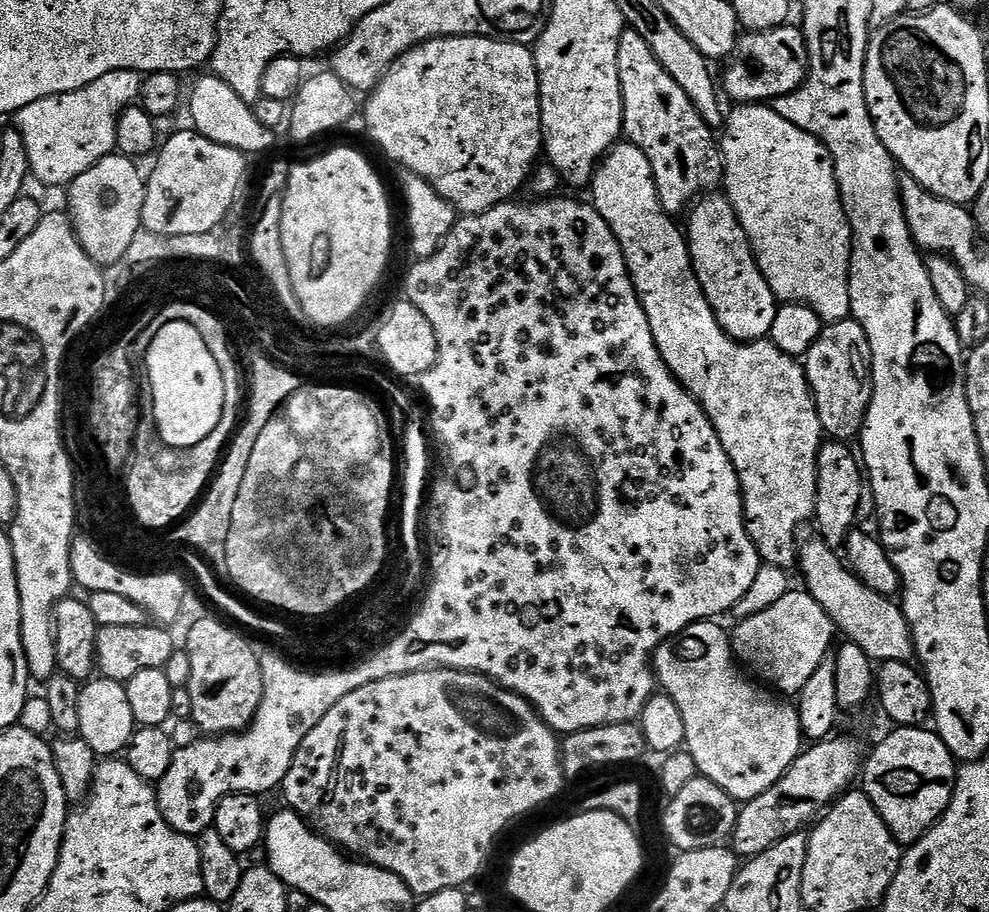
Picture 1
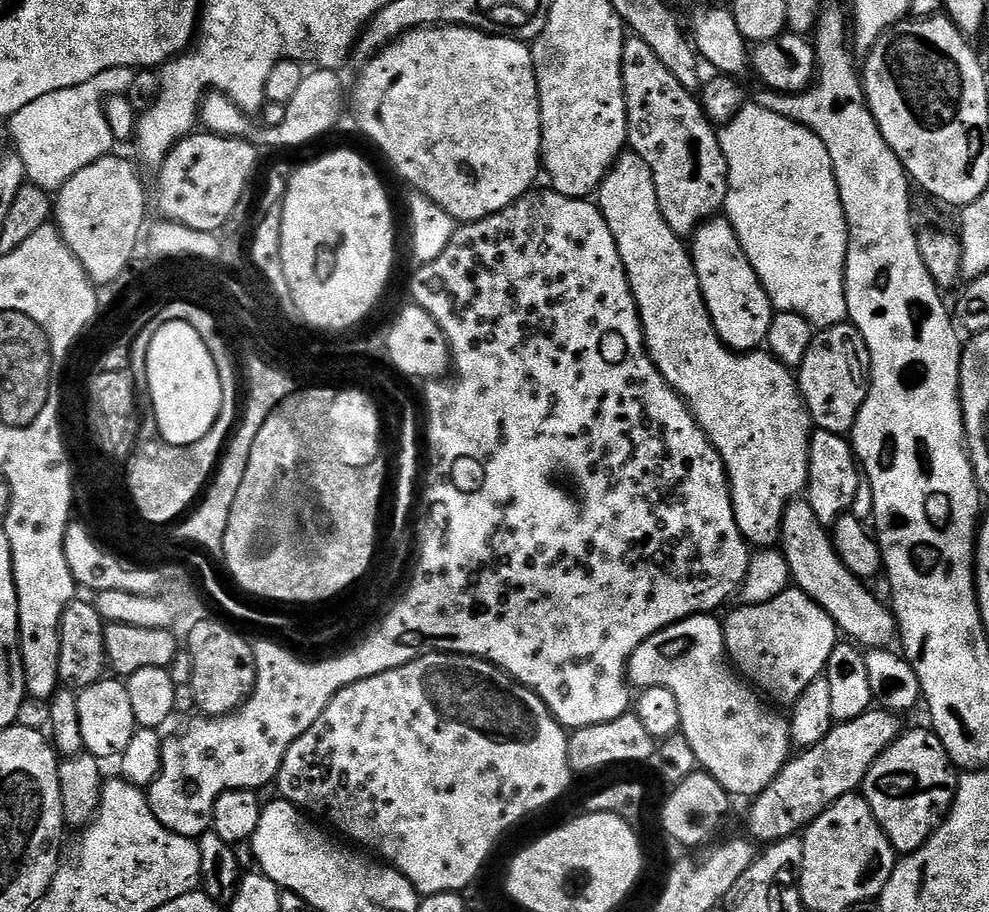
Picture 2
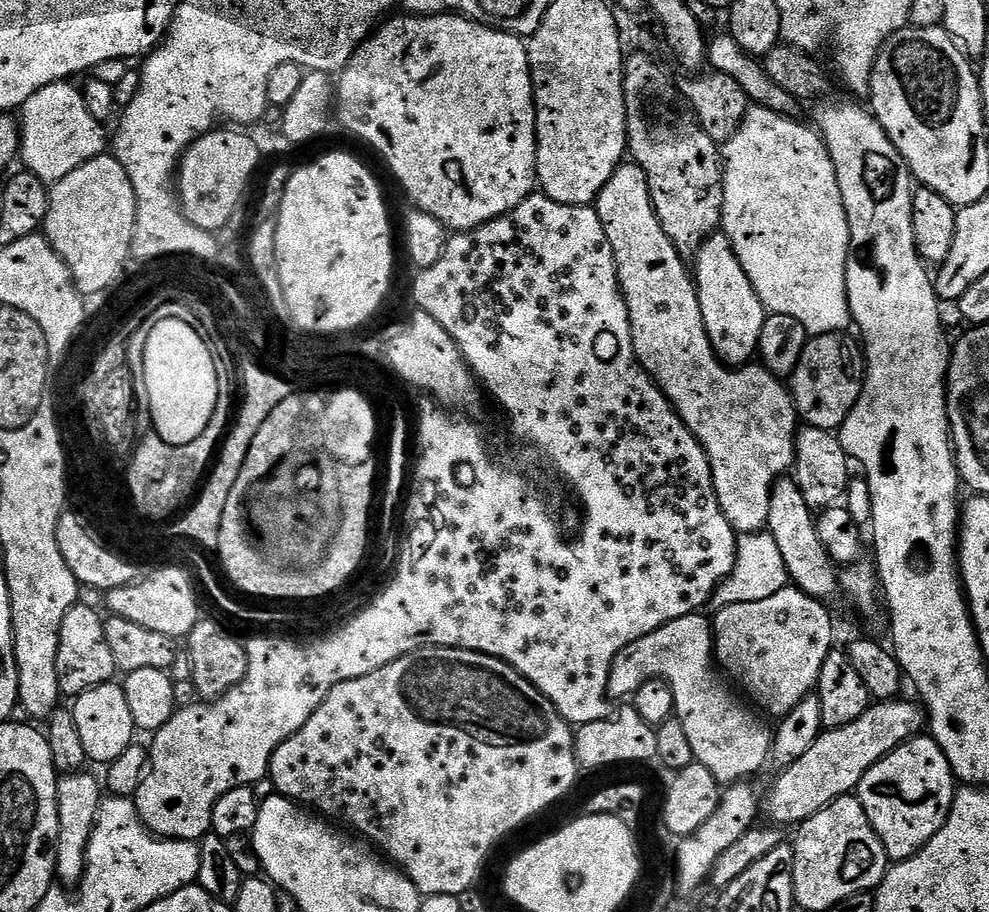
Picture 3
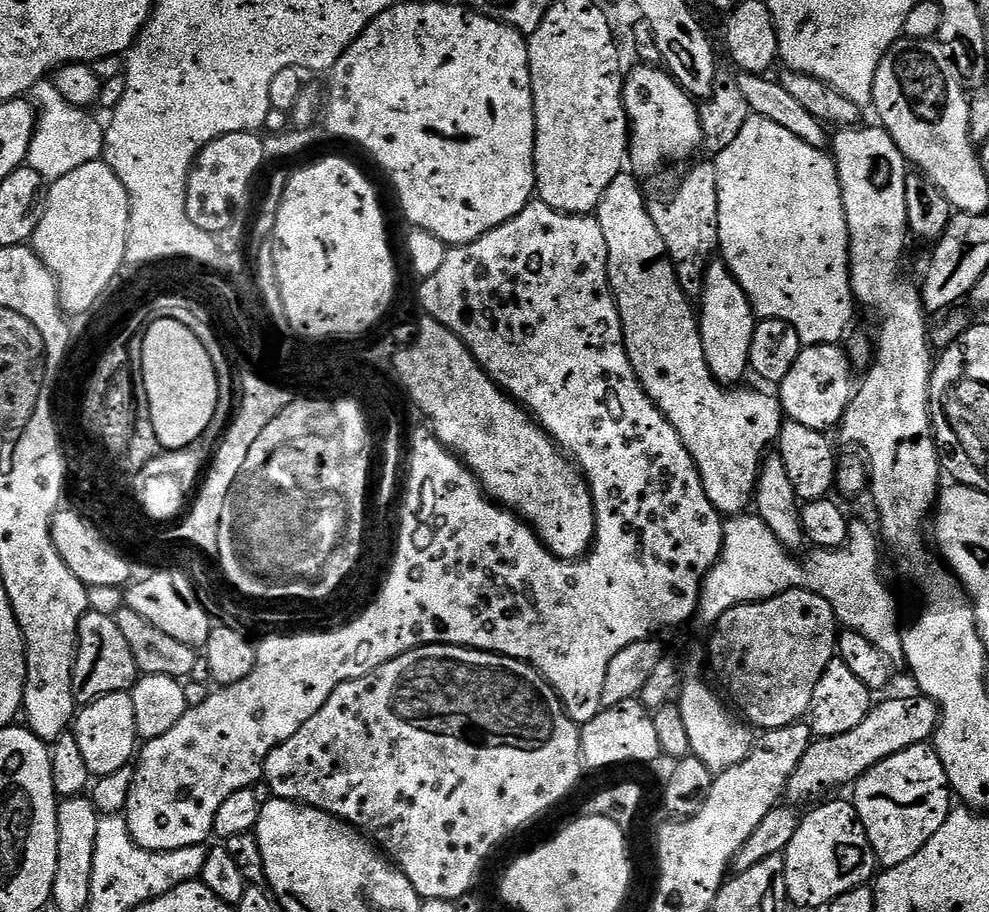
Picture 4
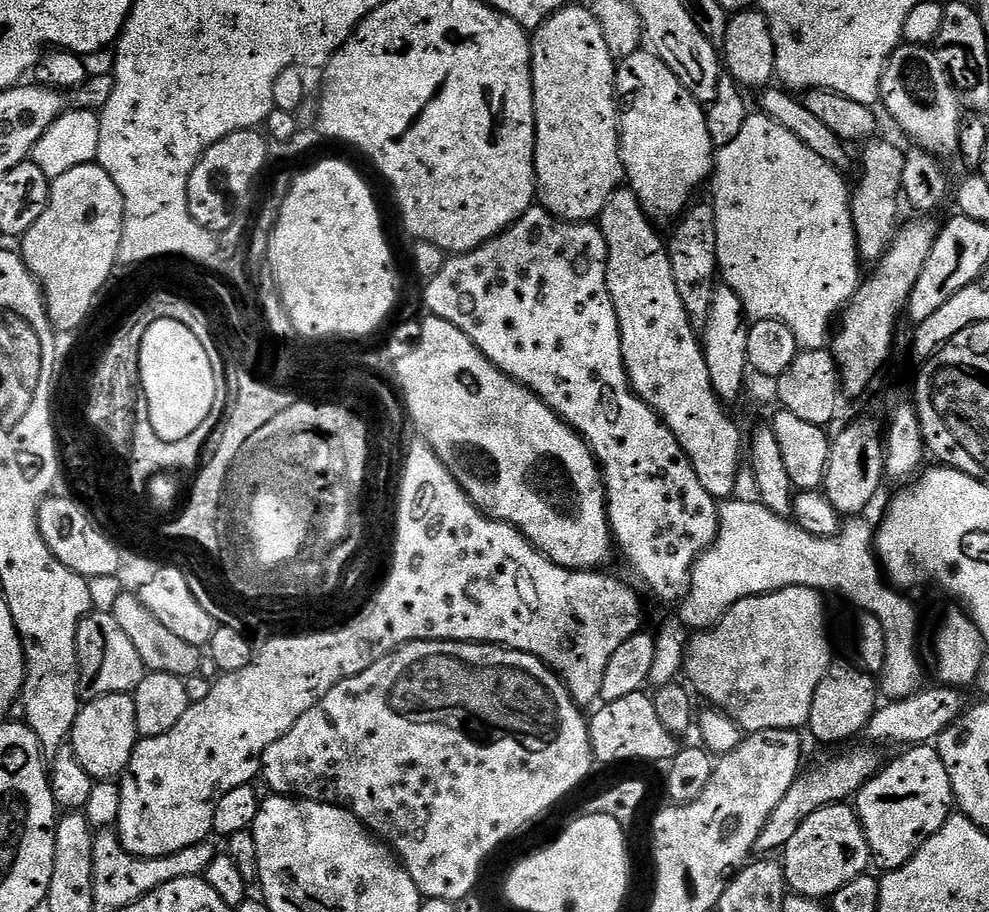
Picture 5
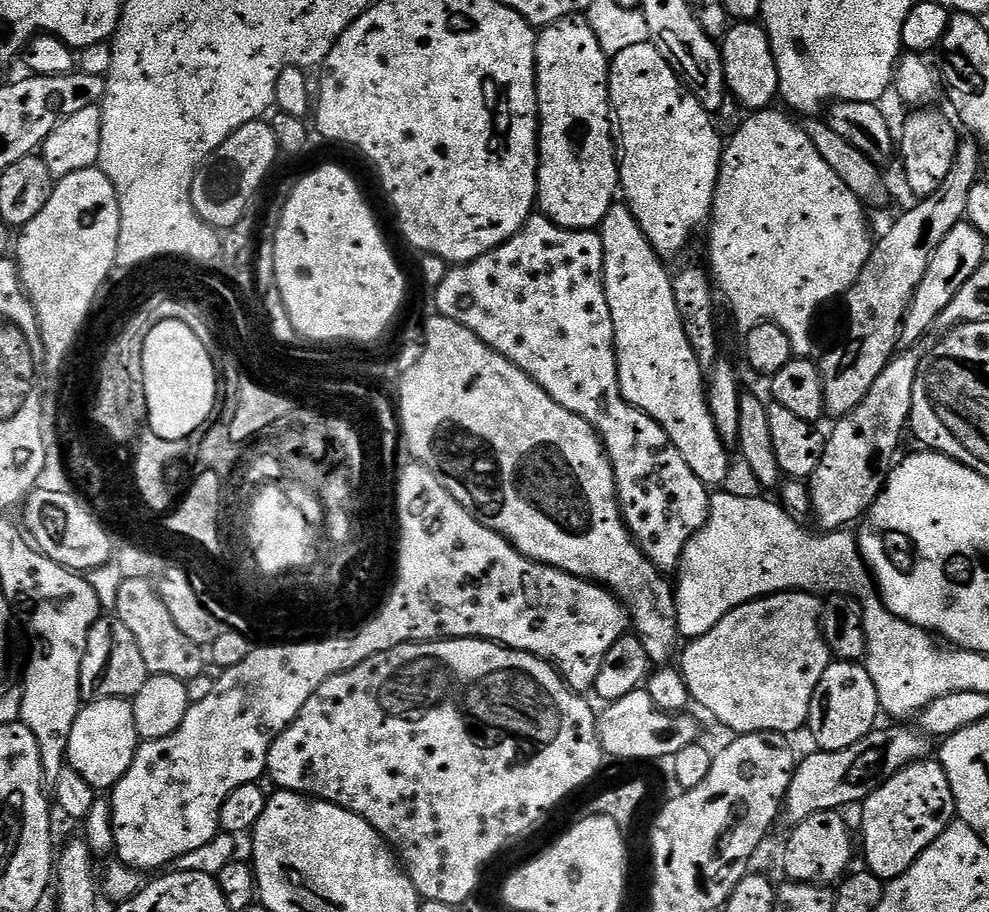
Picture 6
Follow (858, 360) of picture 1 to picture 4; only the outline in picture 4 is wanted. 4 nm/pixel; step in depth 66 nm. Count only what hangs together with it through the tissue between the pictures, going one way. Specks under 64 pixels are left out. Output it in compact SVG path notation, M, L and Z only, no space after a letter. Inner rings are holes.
M810 344L801 347L789 373L779 382L780 405L787 419L828 434L843 420L854 395L854 367L840 344Z

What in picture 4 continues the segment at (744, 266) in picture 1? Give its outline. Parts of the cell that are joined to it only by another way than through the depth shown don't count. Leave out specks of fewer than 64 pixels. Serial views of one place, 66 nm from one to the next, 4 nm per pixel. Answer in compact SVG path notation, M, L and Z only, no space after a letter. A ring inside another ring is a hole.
M713 262L706 270L704 295L698 300L698 319L702 354L706 354L706 366L718 383L736 386L744 375L749 375L750 346L758 323L756 311L746 298L746 290L738 286L734 274L723 262Z

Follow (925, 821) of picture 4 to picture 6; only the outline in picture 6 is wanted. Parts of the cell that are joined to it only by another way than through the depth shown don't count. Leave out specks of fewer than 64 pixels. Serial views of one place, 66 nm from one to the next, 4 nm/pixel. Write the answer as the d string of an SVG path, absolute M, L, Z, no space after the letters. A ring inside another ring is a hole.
M932 758L917 760L891 776L885 784L878 785L859 809L867 871L873 872L881 882L906 874L918 857L944 833L955 810L943 763L935 764Z

